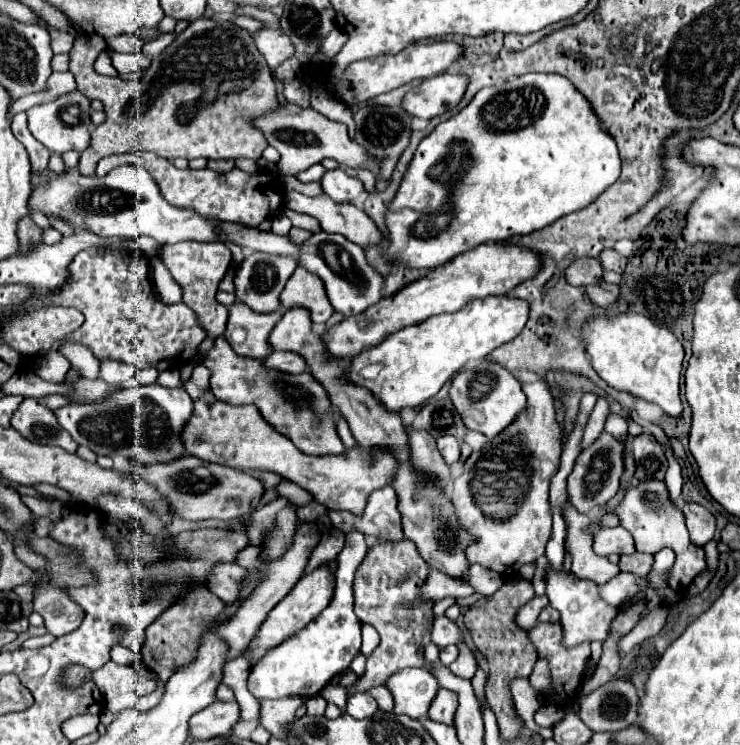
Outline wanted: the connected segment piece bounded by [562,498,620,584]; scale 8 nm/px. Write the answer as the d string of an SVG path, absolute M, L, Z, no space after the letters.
M568 498L562 504L562 516L566 522L566 552L572 556L572 574L584 580L592 580L596 584L604 584L620 574L620 568L612 564L606 556L598 556L592 550L594 536L588 530L592 524L590 516L576 514L572 506L568 506Z

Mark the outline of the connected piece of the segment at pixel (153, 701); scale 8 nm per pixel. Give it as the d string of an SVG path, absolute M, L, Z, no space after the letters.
M158 684L158 686L156 686L156 690L154 690L152 694L138 698L136 708L138 708L138 710L148 710L148 708L154 708L154 706L160 702L160 698L162 698L162 690L164 690L164 686L162 686L162 684Z

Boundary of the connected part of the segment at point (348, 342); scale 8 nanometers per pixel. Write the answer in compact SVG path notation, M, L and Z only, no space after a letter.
M488 242L484 246L478 246L476 250L468 250L468 254L460 254L452 262L446 262L444 266L430 270L426 276L408 284L400 292L382 298L366 312L344 318L338 326L330 328L324 334L326 348L332 356L352 358L364 348L380 344L386 336L390 336L392 332L404 326L424 322L426 318L442 312L456 312L474 298L508 294L512 286L518 286L520 282L532 278L532 274L540 270L540 262L542 262L542 254L536 254L536 250L524 250L524 246L516 246L516 244Z

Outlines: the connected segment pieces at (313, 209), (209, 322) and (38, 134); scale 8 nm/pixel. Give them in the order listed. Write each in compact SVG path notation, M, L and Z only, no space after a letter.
M292 191L286 194L285 205L293 211L314 216L324 232L340 232L362 248L380 246L382 242L382 232L378 226L364 210L356 208L354 204L336 204L326 194L310 198Z
M178 242L172 246L164 246L160 250L160 258L166 262L172 278L182 286L184 292L184 304L194 310L200 326L206 330L208 338L222 336L226 330L226 318L228 310L216 302L216 290L218 282L224 278L232 254L226 244L202 244L202 242Z
M74 90L74 94L58 96L52 102L32 106L28 112L28 126L32 136L48 150L64 154L66 150L82 152L90 144L90 98Z

